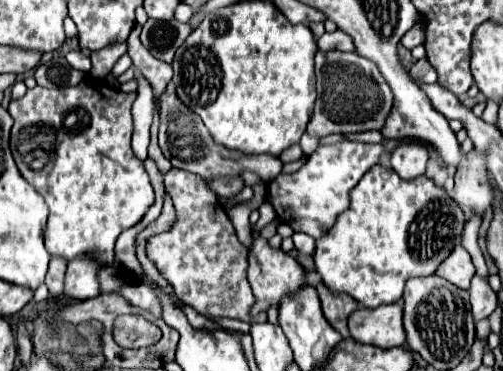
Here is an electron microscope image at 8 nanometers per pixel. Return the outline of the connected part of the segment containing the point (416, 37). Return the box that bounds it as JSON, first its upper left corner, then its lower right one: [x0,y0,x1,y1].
[401,23,425,49]

